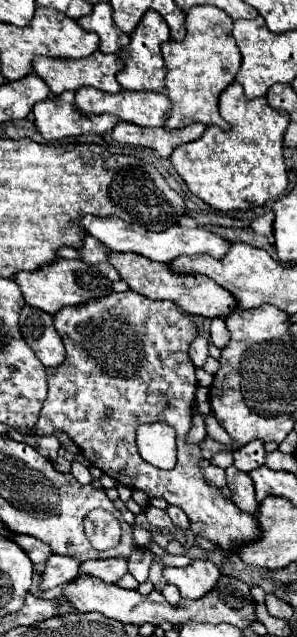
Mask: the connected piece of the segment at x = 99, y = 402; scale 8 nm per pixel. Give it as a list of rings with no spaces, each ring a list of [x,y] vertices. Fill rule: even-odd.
[[[127,290],[121,294],[113,292],[99,300],[89,300],[81,306],[65,306],[53,316],[53,320],[63,338],[67,358],[61,366],[47,368],[49,396],[43,402],[35,434],[53,434],[53,430],[65,432],[93,466],[123,486],[143,490],[147,496],[165,498],[169,504],[183,508],[191,520],[191,530],[211,540],[227,554],[233,552],[233,544],[249,544],[249,540],[257,540],[257,532],[261,532],[261,528],[257,528],[255,516],[241,512],[231,500],[223,498],[221,490],[203,480],[203,470],[199,468],[201,450],[197,444],[185,442],[191,428],[191,410],[197,390],[195,366],[187,356],[187,348],[197,336],[197,328],[191,318],[173,302],[155,302]],[[145,422],[167,422],[177,430],[177,466],[173,470],[159,470],[137,454],[135,432]]]

